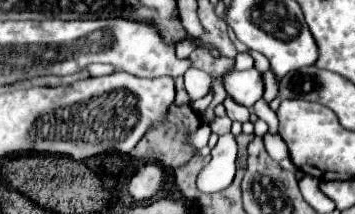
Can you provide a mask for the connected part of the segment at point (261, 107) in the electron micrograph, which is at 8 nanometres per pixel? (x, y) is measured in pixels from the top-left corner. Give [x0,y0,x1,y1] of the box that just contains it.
[251,100,277,134]

